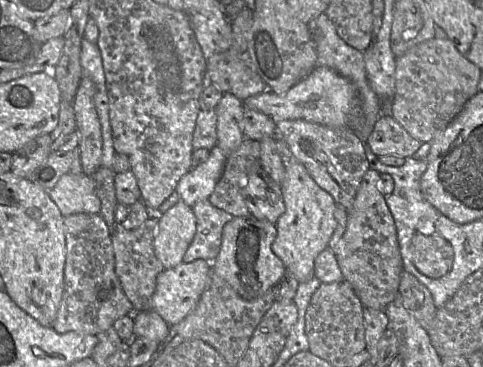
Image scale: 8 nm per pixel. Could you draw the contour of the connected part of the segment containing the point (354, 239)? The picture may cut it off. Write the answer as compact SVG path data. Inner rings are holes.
M374 169L364 175L353 205L347 210L346 230L336 249L336 259L362 306L385 311L399 295L404 269L394 219L379 189L379 180L380 173Z

